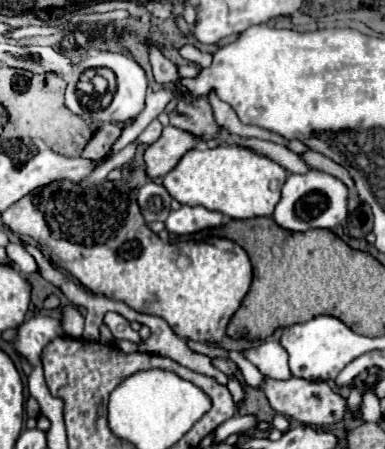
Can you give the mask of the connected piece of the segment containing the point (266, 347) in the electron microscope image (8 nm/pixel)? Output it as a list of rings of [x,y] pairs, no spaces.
[[[264,340],[264,344],[260,342],[258,346],[246,348],[240,354],[270,378],[286,380],[292,376],[288,368],[288,354],[276,340]]]

